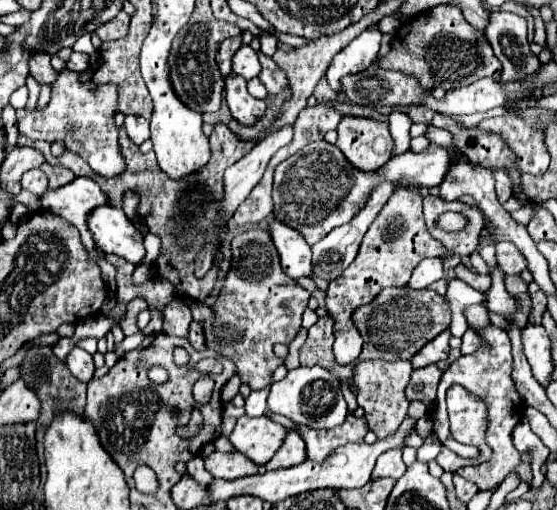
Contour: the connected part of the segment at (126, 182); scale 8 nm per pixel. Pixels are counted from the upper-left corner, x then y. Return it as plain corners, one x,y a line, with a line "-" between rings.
216,124
214,132
210,136
210,146
212,146
210,162
200,172
188,176
188,180
176,180
176,182
168,174
160,172
160,166
156,164
156,154
154,152
148,152
148,154
140,152
140,148
128,138
124,126
120,128
120,152
124,152
126,168
120,176
114,176
112,180
92,172
90,164
82,156
76,156
76,152
64,150
62,156
58,156
58,158
52,156
48,142
34,142
34,140
28,140
26,136
18,136
16,146
36,148
44,154
48,164
52,164
52,166
64,164
76,176
92,178
108,194
108,198
112,200
110,202
112,206
122,206
122,196
124,196
126,190
138,192
138,196
140,196
138,214
144,218
144,222
148,226
148,232
156,234
162,240
162,256
156,260
156,270
160,272
160,276
164,280
170,280
174,284
174,288
180,296
186,296
192,302
206,302
210,290
216,284
216,260
214,260
214,266
210,268
210,272
204,278
194,276
194,260
196,260
198,252
202,250
202,246
204,246
206,228
214,228
214,222
218,220
216,208
220,206
220,200
222,200
224,170
228,166
232,166
234,162
238,162
242,156
246,156
254,148
252,142
242,142
224,124

